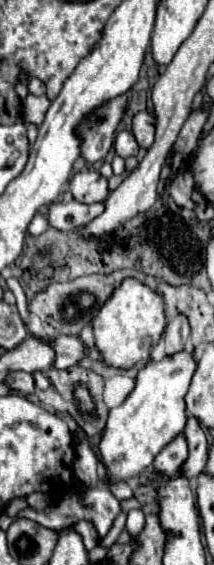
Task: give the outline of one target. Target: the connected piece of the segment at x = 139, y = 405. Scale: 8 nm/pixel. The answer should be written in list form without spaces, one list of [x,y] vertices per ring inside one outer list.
[[[176,352],[160,362],[148,362],[136,376],[136,388],[116,408],[110,410],[110,420],[100,440],[100,456],[106,466],[108,480],[130,480],[148,468],[154,456],[186,426],[184,396],[190,378],[196,372],[194,352]]]

